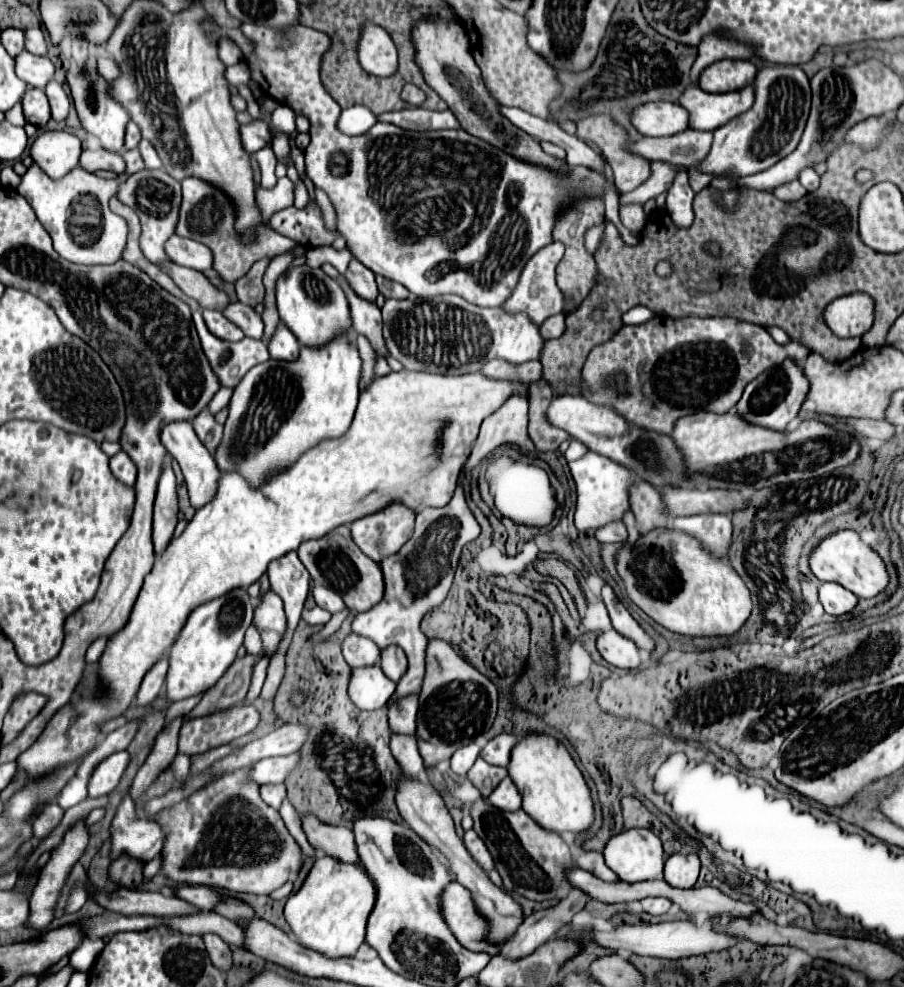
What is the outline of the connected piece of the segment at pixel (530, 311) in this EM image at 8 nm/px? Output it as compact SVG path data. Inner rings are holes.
M549 243L545 245L541 251L537 251L523 267L521 275L519 275L519 283L513 289L513 293L509 295L509 299L501 305L505 311L509 313L525 313L529 319L533 319L533 323L543 323L547 317L561 313L563 309L563 293L559 291L559 287L555 285L555 267L563 257L563 245L561 243Z

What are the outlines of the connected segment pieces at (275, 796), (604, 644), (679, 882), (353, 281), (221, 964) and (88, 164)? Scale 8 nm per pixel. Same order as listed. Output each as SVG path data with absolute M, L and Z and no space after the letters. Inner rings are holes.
M263 785L261 797L267 805L271 805L273 809L279 809L283 799L285 799L285 787L283 785Z
M609 629L609 631L599 635L597 649L599 649L601 657L607 663L611 663L613 667L637 669L639 663L641 663L639 647L631 639L627 639L621 633L617 633L615 629Z
M673 853L665 861L665 881L673 887L689 889L699 877L697 853Z
M351 259L349 269L345 271L345 277L347 277L349 285L353 287L353 291L357 291L359 297L375 301L375 297L379 293L377 283L375 283L375 275L365 265L361 265L357 259Z
M205 933L203 941L205 941L207 953L209 953L213 965L219 967L221 971L227 971L231 967L231 963L233 963L231 961L231 949L229 949L229 945L221 937L217 937L215 933Z
M85 149L81 153L81 159L79 159L79 165L87 171L99 171L99 169L109 169L109 171L115 171L115 173L123 173L125 171L125 161L119 153L111 153L111 151L105 151L105 149Z

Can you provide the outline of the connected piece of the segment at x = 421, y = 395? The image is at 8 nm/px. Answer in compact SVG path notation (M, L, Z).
M417 371L389 373L385 377L375 377L361 391L355 419L345 435L317 443L291 467L273 473L261 487L251 487L239 471L223 473L213 501L197 509L183 535L167 545L167 549L159 555L159 561L155 561L153 571L145 577L143 589L131 611L129 625L109 639L107 649L101 655L101 677L109 689L109 699L79 699L75 705L65 705L57 711L43 735L19 755L19 769L27 773L27 779L33 779L35 775L45 775L93 749L99 735L97 727L103 721L121 715L129 707L137 695L143 675L153 663L157 663L165 649L175 643L187 615L197 605L221 597L235 587L249 587L267 571L267 565L273 559L279 559L289 551L297 551L303 541L319 539L339 525L351 525L365 515L373 515L389 507L389 503L403 503L415 513L425 507L445 507L453 497L459 471L471 453L481 421L515 393L529 393L529 383L519 385L511 381L495 381L481 373L459 377Z

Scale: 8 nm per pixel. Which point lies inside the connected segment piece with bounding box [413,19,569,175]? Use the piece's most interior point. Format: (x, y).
(443, 54)

